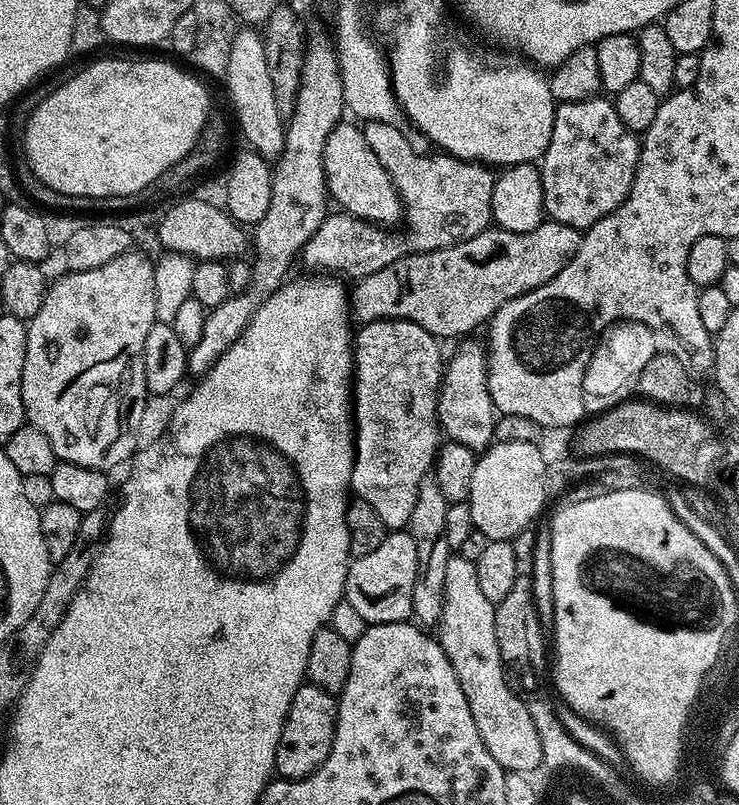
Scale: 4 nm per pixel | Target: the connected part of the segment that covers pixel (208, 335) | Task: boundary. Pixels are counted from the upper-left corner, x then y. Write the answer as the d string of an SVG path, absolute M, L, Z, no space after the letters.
M309 27L304 41L304 61L297 102L292 116L286 120L282 154L272 169L270 206L264 217L254 226L256 260L251 261L250 286L228 296L222 306L208 309L202 338L198 338L198 342L188 353L189 373L209 372L220 355L244 333L260 301L270 298L270 294L274 294L285 283L292 263L295 260L297 263L306 242L310 242L318 226L322 226L324 217L329 215L330 197L324 177L324 143L328 133L341 123L343 116L340 115L345 115L345 112L340 61L336 59L336 47L329 29L327 32L324 28Z

